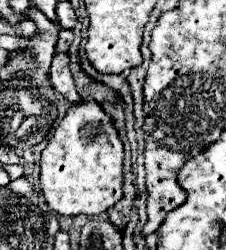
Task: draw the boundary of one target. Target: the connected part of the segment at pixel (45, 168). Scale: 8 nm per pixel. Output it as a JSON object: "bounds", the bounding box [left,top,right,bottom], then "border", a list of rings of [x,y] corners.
{"bounds":[40,101,124,215],"border":[[[96,101],[68,109],[40,157],[40,189],[52,211],[60,215],[100,215],[122,199],[124,147],[112,119]]]}

